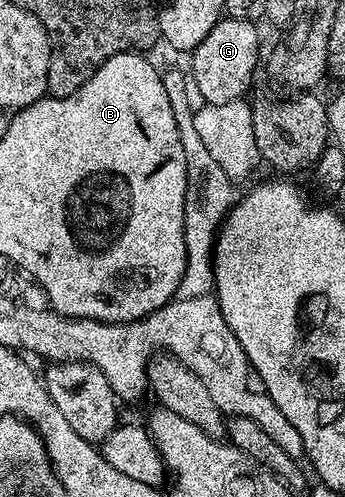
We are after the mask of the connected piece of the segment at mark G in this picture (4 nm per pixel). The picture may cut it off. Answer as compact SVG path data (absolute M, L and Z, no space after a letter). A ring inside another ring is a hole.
M222 17L214 25L214 29L210 29L210 33L206 33L206 41L202 41L202 45L198 45L196 50L191 52L192 59L192 75L190 71L190 79L194 84L194 91L197 96L201 95L201 100L210 105L226 105L235 99L244 99L247 96L248 86L252 83L252 78L256 75L256 66L261 66L262 55L260 59L260 35L256 32L257 24L251 19L229 19Z

